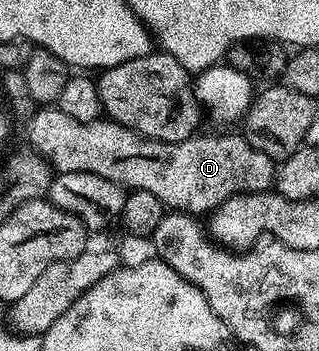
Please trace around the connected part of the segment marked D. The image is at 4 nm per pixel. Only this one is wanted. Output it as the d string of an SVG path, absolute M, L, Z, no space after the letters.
M48 105L37 111L40 112L28 123L28 139L32 142L31 150L47 160L53 172L92 173L106 177L106 181L114 181L119 187L154 193L154 197L158 197L165 208L176 213L204 217L235 195L271 192L276 181L278 167L274 160L254 149L254 145L250 145L239 134L216 136L200 133L186 141L163 143L157 139L145 139L138 132L114 123L107 117L95 119L92 123L79 123L74 121L74 117L66 117L66 113L62 113L56 105Z

